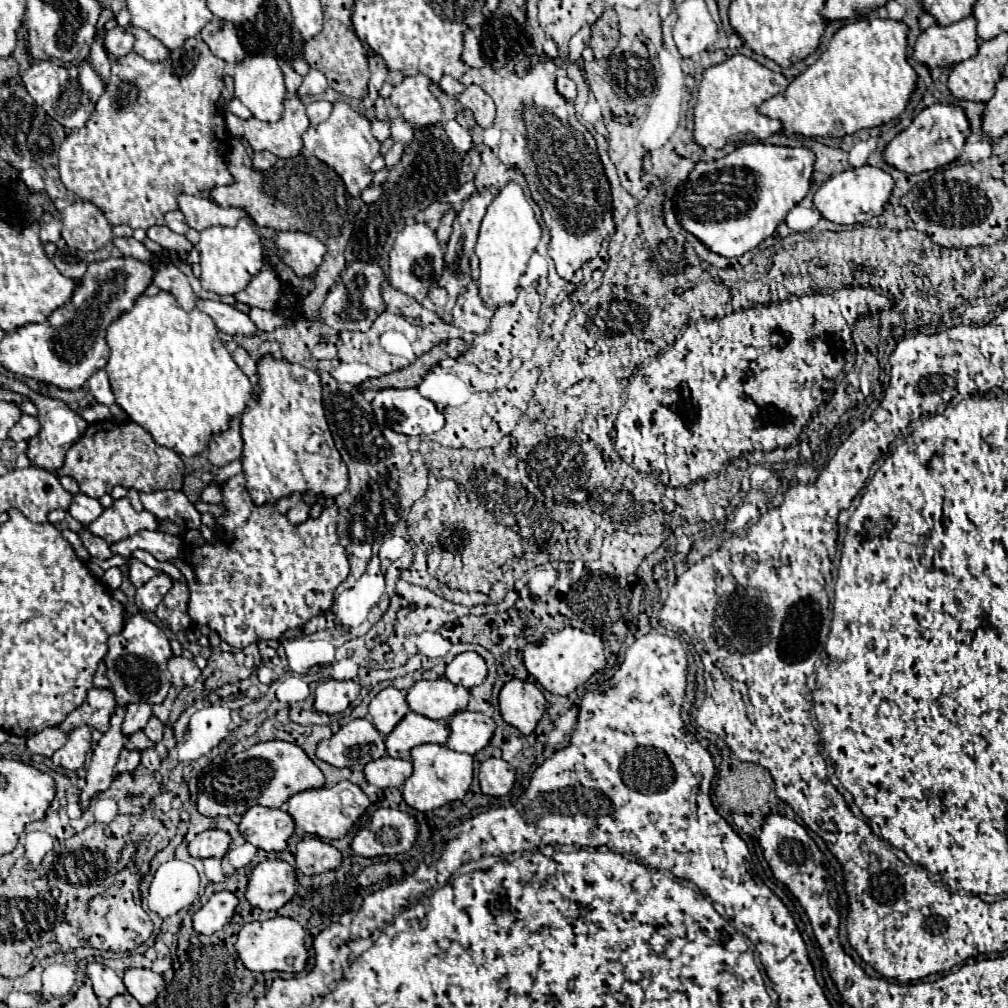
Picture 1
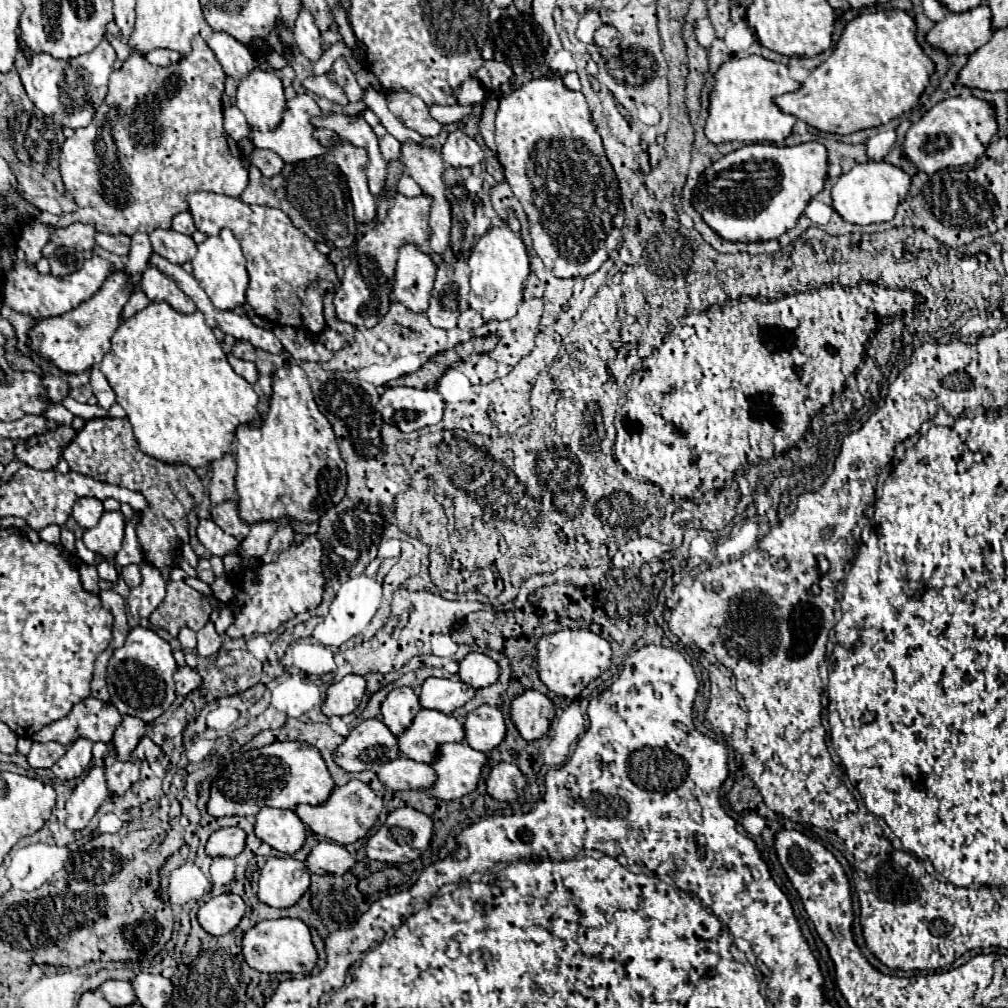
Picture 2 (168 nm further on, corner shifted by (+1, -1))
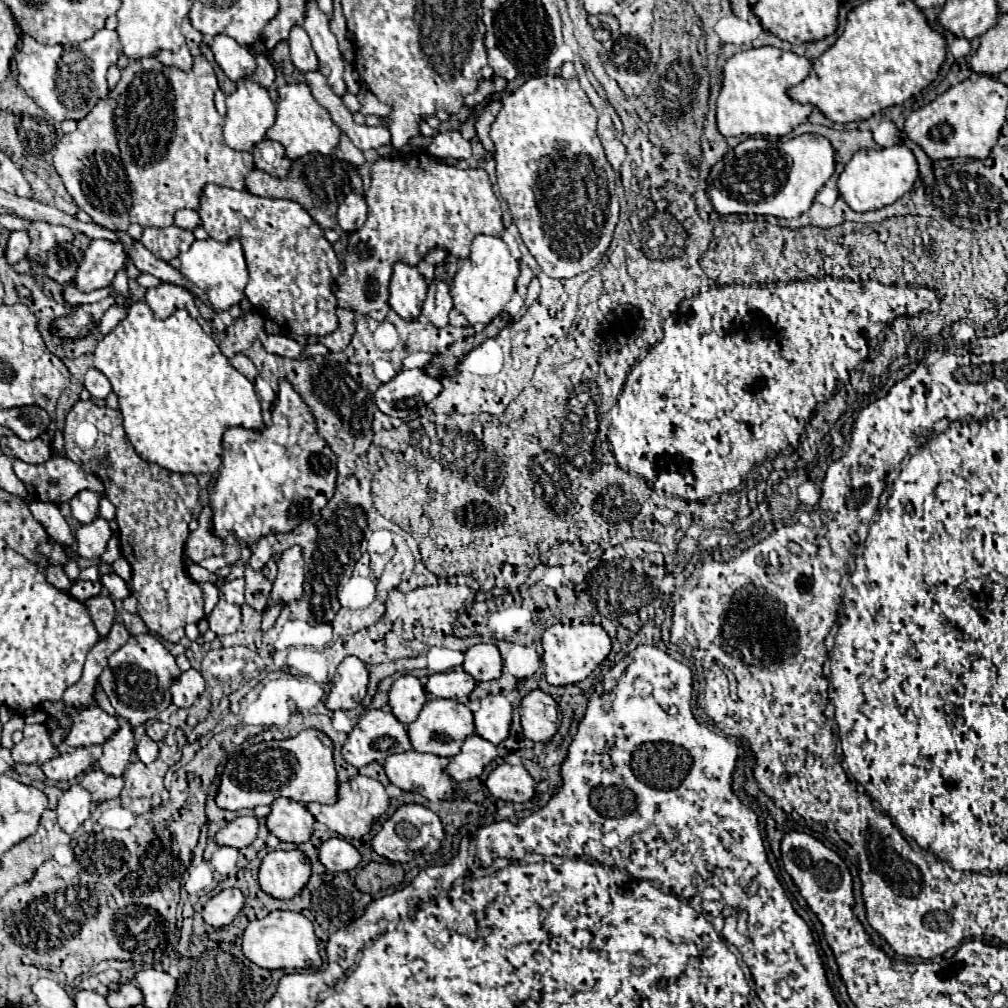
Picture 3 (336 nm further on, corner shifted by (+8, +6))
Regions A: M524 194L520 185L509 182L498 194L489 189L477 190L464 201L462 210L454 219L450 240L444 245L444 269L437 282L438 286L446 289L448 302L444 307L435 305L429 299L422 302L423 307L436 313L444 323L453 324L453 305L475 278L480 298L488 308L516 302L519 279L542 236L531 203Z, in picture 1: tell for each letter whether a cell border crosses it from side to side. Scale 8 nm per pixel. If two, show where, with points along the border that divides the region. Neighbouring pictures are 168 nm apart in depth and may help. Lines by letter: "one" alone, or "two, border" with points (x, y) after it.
A: two, border (495, 194), (486, 207), (481, 219), (474, 245), (474, 253), (478, 260), (477, 277)

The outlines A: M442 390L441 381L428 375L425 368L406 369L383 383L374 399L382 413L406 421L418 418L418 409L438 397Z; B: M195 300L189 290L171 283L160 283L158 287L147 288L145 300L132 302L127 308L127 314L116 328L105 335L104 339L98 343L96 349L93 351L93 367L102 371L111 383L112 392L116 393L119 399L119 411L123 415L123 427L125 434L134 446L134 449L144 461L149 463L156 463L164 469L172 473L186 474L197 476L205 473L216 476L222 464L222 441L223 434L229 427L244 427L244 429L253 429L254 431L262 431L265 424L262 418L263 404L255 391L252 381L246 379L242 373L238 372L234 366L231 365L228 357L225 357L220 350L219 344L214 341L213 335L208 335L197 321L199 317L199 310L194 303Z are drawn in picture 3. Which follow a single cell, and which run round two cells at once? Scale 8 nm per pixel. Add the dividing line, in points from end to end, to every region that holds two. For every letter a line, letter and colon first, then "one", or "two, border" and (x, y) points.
A: one
B: two, border (145, 300), (157, 318), (165, 318), (175, 310), (183, 308), (195, 319)

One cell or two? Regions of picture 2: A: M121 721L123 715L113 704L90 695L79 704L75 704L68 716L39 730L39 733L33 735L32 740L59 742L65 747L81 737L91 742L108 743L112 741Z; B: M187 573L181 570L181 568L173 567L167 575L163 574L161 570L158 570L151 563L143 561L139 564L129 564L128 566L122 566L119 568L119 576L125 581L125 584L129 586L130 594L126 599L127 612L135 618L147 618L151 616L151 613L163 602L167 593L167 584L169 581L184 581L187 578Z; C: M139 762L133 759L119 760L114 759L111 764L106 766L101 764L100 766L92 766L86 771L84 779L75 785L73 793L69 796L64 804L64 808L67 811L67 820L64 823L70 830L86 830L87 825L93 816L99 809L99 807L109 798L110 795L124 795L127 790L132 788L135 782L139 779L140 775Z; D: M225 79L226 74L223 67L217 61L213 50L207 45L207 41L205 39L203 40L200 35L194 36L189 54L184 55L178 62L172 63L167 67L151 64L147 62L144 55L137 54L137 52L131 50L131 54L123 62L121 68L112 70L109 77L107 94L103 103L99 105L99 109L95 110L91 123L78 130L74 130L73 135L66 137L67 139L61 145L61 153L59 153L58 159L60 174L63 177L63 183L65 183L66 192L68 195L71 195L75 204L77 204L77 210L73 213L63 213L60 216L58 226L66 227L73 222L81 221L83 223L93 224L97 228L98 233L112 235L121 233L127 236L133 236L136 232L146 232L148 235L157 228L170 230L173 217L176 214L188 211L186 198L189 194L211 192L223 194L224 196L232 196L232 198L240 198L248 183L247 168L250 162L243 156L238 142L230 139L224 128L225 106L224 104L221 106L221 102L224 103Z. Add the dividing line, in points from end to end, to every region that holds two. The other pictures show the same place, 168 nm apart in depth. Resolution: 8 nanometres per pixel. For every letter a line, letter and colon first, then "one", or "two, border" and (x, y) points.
A: one
B: two, border (140, 565), (141, 581), (130, 589)
C: two, border (106, 766), (106, 787), (110, 794)
D: one

